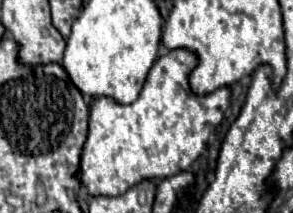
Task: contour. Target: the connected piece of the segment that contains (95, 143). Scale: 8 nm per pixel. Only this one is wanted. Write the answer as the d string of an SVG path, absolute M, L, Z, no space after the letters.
M171 50L167 56L159 58L133 104L115 104L111 98L97 98L89 114L89 134L81 152L79 182L87 188L89 196L121 196L135 184L143 180L163 180L187 170L203 152L209 134L221 122L225 108L229 106L229 88L219 88L213 94L197 96L189 88L189 72L193 70L197 58L187 50Z

